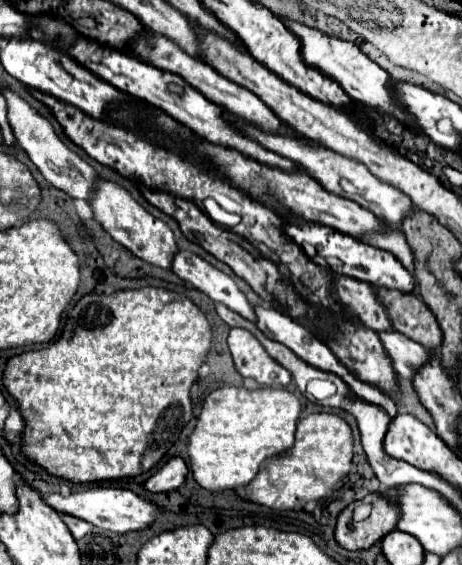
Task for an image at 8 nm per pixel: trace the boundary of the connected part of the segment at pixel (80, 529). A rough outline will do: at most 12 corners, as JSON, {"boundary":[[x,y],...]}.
{"boundary":[[63,516],[75,540],[91,532],[91,524],[73,516]]}

